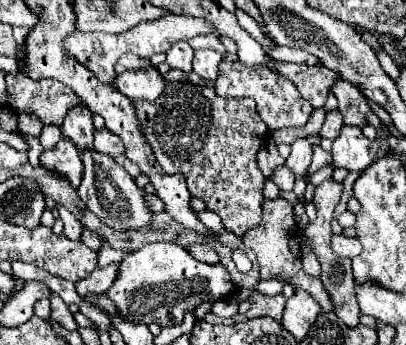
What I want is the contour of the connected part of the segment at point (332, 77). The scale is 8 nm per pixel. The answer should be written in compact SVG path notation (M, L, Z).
M276 63L268 65L272 71L288 77L300 91L300 95L312 103L312 107L324 107L330 87L340 79L340 73L324 69L324 65L296 65L296 63Z

